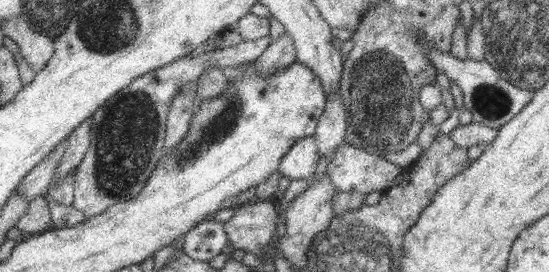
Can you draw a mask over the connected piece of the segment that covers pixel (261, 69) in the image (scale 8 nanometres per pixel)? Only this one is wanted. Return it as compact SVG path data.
M284 31L281 36L272 41L264 52L256 59L255 67L257 73L267 77L274 71L286 68L295 61L295 48L292 37Z

